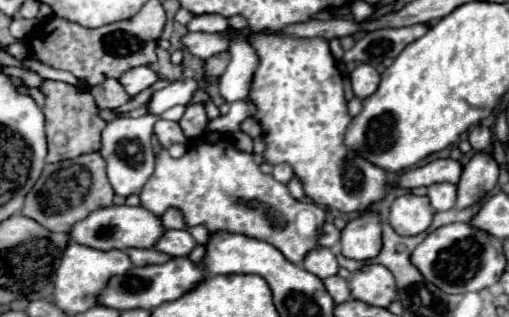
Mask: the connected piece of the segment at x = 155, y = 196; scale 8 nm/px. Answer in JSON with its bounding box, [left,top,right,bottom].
[139,139,325,263]

